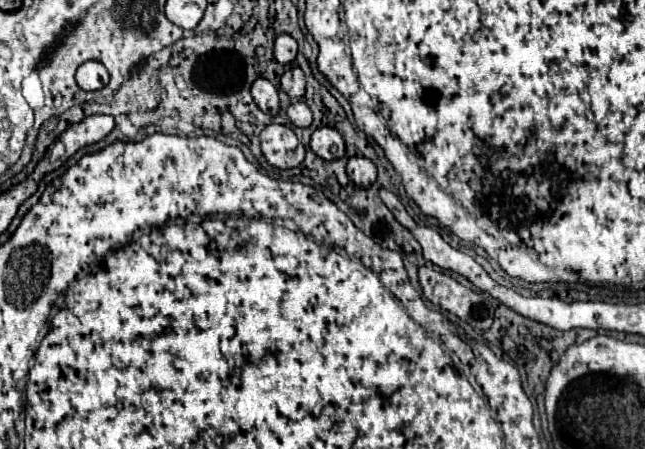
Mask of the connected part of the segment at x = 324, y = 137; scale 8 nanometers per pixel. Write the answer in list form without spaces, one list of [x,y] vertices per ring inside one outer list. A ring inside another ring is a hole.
[[[317,128],[309,146],[323,160],[339,160],[345,156],[345,142],[335,128]]]

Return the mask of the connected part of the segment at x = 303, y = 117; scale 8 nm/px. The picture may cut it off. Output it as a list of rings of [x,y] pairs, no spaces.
[[[303,100],[291,102],[287,114],[289,114],[289,120],[291,120],[295,126],[299,126],[299,128],[307,128],[307,126],[311,126],[311,122],[313,122],[313,114],[311,114],[309,106],[307,106]]]

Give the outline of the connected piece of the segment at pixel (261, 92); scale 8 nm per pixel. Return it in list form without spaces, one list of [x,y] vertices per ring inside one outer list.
[[[257,78],[253,88],[251,88],[253,100],[255,104],[269,116],[277,116],[279,114],[279,98],[277,98],[277,90],[275,86],[265,80],[265,78]]]

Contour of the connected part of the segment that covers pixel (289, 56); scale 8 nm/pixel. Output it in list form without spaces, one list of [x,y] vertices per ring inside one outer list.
[[[281,34],[275,40],[275,58],[279,64],[287,66],[295,60],[297,56],[297,42],[289,34]]]

